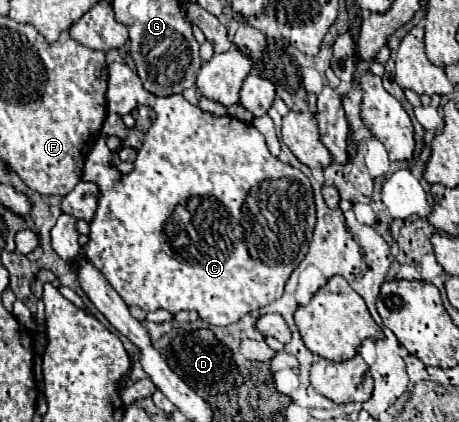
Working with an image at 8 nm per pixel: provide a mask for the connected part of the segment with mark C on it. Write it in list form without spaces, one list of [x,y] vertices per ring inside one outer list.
[[[109,64],[109,108],[125,106],[125,108],[137,108],[137,106],[151,106],[157,114],[157,120],[151,124],[149,132],[145,134],[145,142],[141,150],[137,152],[135,168],[129,174],[121,174],[117,168],[113,168],[113,152],[105,144],[105,136],[99,136],[95,142],[93,150],[89,152],[83,168],[83,180],[93,182],[99,188],[99,202],[97,202],[97,212],[93,220],[89,222],[91,232],[89,232],[89,242],[83,246],[85,258],[105,276],[105,280],[115,288],[115,292],[125,300],[129,308],[141,308],[145,312],[155,312],[155,310],[167,310],[171,314],[181,312],[181,310],[195,310],[199,318],[207,324],[213,326],[229,326],[237,320],[241,320],[245,314],[259,310],[273,300],[281,298],[285,282],[289,280],[293,268],[305,258],[307,246],[311,242],[311,234],[315,228],[315,204],[313,204],[313,190],[307,180],[307,176],[289,166],[279,162],[265,144],[265,138],[253,128],[253,124],[245,124],[233,116],[223,116],[217,118],[209,112],[203,112],[199,106],[189,104],[181,94],[179,96],[167,96],[167,98],[157,98],[147,92],[139,80],[139,76],[127,66],[127,64]]]

